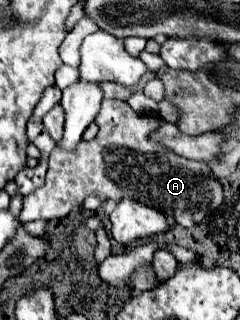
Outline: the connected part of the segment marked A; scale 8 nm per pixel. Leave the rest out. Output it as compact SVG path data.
M103 100L95 116L95 124L99 126L95 140L83 142L75 152L59 152L59 148L51 152L45 184L25 196L25 206L19 216L21 222L65 218L71 210L79 208L89 194L99 194L101 200L115 202L123 196L131 196L171 216L185 228L195 226L207 212L213 212L221 204L223 188L205 162L161 154L167 150L149 138L159 126L159 120L159 116L143 118L123 100Z

